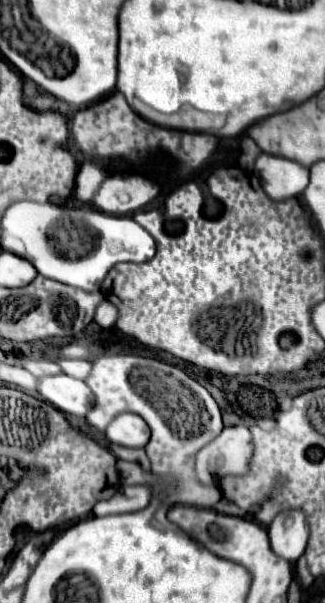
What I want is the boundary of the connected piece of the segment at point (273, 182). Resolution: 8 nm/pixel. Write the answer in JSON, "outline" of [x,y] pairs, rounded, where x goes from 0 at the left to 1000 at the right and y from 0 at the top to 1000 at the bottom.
{"outline":[[[803,255],[791,262],[785,289],[803,295],[803,305],[815,302],[815,322],[834,332],[914,328],[951,305],[951,282],[938,282],[938,275],[834,255]]]}

